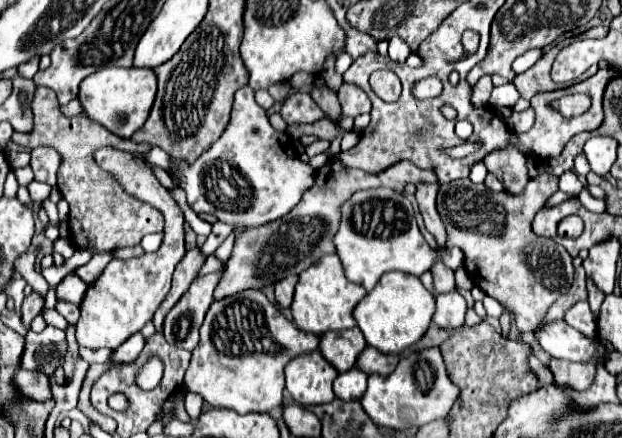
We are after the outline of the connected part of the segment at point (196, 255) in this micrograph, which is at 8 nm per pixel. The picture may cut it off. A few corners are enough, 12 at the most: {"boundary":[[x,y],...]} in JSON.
{"boundary":[[192,249],[176,265],[172,289],[152,317],[162,331],[164,317],[188,291],[204,263],[200,249]]}

